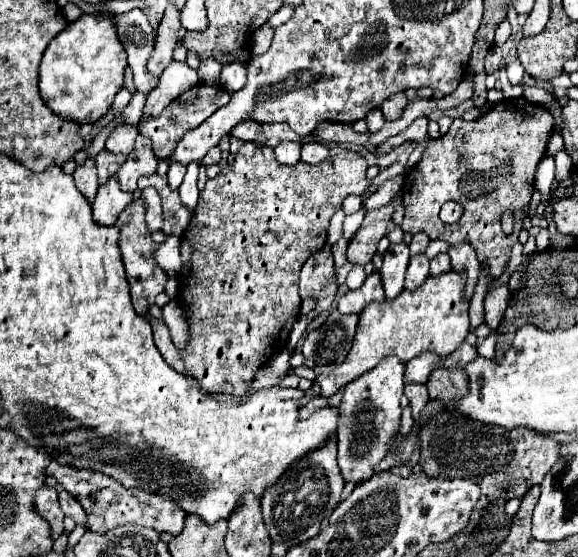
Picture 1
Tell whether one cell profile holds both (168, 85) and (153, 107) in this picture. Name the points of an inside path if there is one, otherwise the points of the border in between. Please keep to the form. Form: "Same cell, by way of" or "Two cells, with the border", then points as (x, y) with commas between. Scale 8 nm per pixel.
Same cell, by way of (162, 98)

